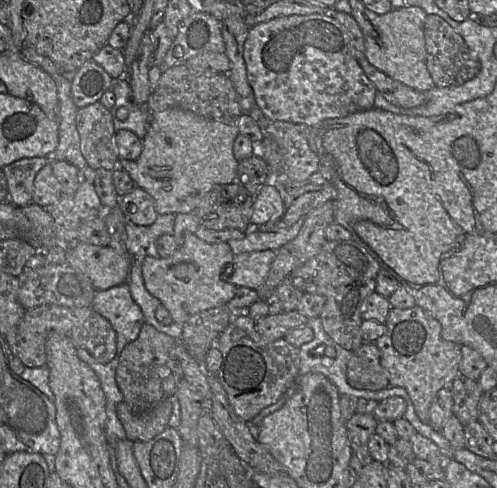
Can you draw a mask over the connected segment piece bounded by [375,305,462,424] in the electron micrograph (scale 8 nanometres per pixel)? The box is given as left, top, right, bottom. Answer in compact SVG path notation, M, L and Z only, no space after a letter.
M418 305L408 309L391 307L385 325L385 334L375 344L381 352L381 365L389 384L406 389L418 418L429 424L429 409L437 392L450 387L460 374L461 346L442 339L441 324Z

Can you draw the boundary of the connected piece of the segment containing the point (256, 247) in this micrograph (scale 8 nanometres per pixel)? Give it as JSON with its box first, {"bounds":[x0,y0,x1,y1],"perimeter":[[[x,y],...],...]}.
{"bounds":[229,219,303,255],"perimeter":[[[303,219],[289,228],[281,229],[277,232],[264,232],[252,227],[242,240],[229,240],[229,244],[234,255],[243,252],[273,250],[277,251],[283,245],[295,239],[302,227]]]}

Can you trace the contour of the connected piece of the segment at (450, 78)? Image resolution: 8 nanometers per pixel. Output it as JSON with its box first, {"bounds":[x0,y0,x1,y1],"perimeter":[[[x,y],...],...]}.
{"bounds":[424,14,481,87],"perimeter":[[[435,14],[426,16],[424,23],[426,66],[437,87],[459,86],[473,79],[481,65],[472,57],[463,38],[441,17]]]}

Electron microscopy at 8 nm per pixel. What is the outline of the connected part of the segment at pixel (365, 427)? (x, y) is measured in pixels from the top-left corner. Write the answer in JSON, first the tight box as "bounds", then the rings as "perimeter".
{"bounds":[345,412,377,465],"perimeter":[[[358,412],[345,422],[350,446],[363,465],[374,460],[369,453],[368,442],[370,437],[376,433],[377,422],[372,414]]]}

